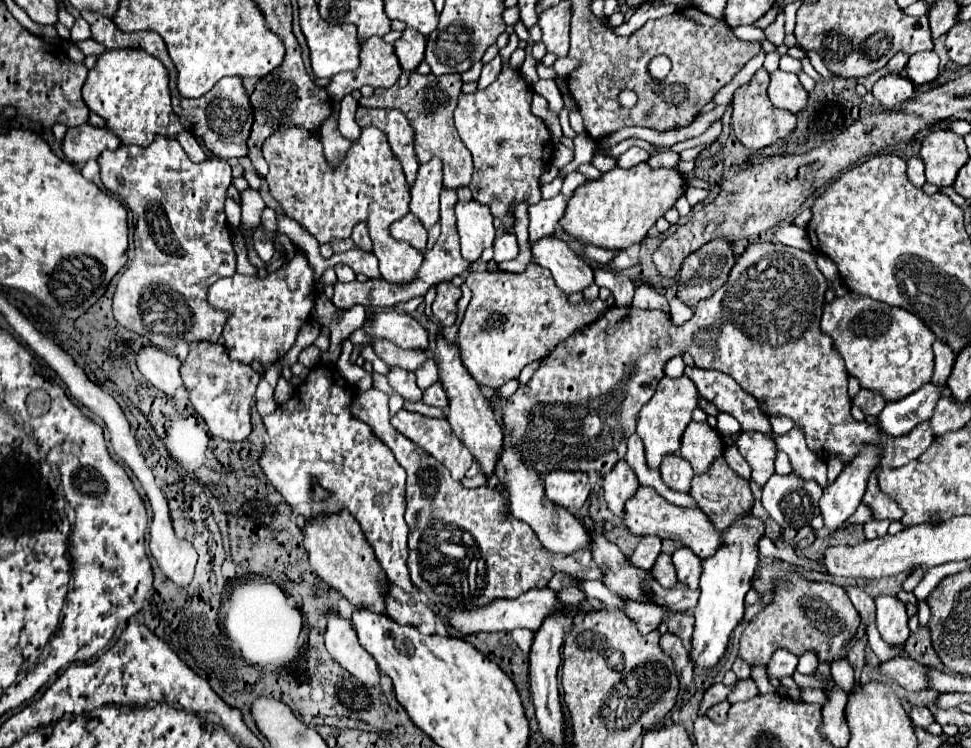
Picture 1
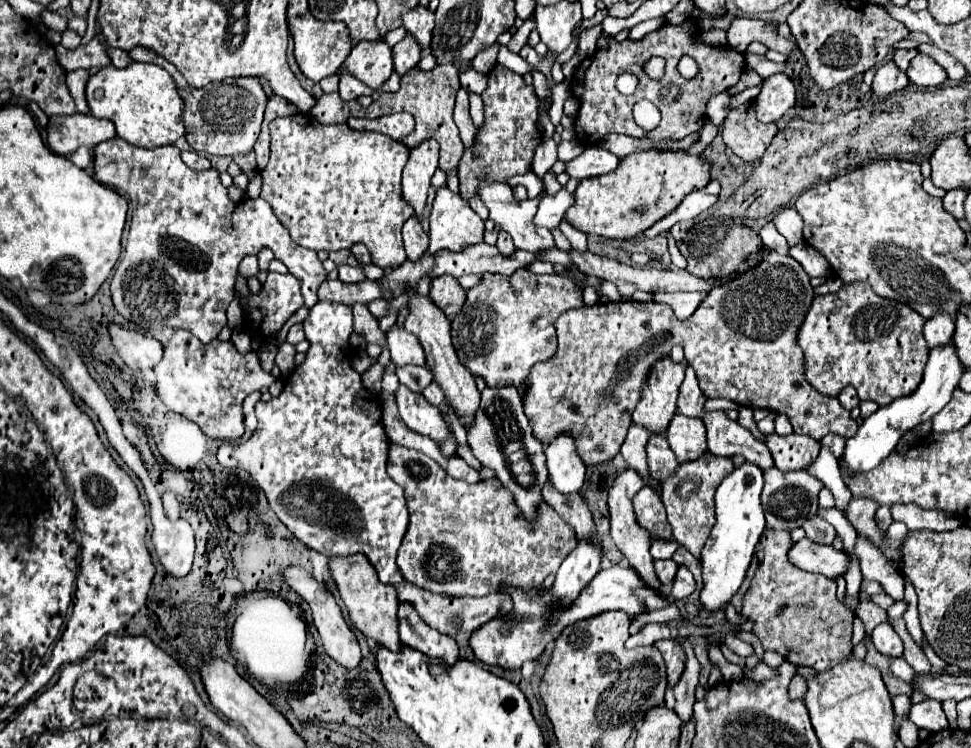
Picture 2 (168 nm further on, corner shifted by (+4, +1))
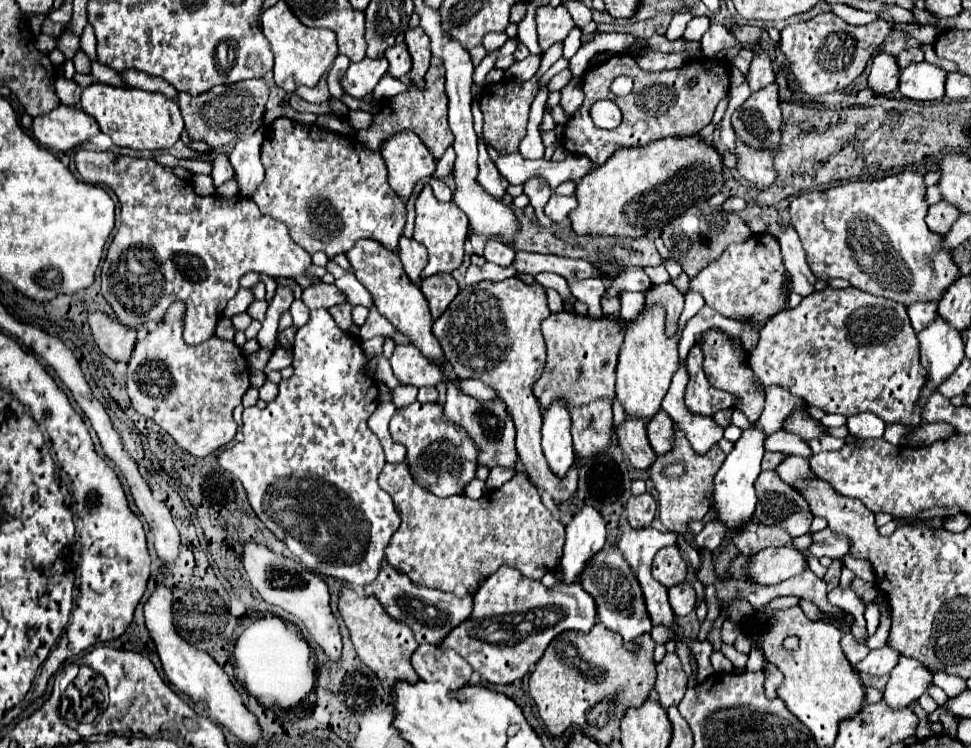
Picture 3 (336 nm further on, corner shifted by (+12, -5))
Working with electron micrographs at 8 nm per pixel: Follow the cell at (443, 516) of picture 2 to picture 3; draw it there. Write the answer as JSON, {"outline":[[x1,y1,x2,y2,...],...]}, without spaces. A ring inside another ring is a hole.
{"outline":[[387,463,379,475,379,485,393,497,393,503,401,515,401,527,391,537,391,543,385,549,385,557,399,573,407,575,421,587,467,597,475,595,479,583,493,575,501,565,511,565,529,579,541,579,545,573,553,573,557,561,561,559,565,527,543,505,537,489,529,485,529,479,525,479,525,475,513,477,501,489,487,491,481,499,471,499,461,493,451,497,435,497,413,481,413,475,405,463]]}

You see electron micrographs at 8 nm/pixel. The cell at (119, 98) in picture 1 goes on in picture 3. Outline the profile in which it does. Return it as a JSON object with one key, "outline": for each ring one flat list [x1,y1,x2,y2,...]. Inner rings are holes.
{"outline":[[91,83,81,93,81,109,97,119,101,131,111,137,113,145,137,151,169,149,183,133,183,117,177,103,163,93,149,93,137,87,113,87]]}

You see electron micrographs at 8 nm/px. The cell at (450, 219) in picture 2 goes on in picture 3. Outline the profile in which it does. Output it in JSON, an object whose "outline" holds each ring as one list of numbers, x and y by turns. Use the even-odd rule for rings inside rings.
{"outline":[[429,185,423,187,415,209,417,209,417,221,415,221,413,239,423,243,429,251,429,263,423,269,423,277,431,277,437,273,451,273,463,263,463,255,465,255,465,239,469,235,469,221,465,213,457,205,453,205,453,201,449,203,439,201]]}

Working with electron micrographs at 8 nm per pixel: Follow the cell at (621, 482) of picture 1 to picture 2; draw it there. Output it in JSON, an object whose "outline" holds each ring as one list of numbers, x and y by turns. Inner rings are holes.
{"outline":[[627,469,623,471,617,479,615,479,615,485,613,489,609,491,609,513,611,513,611,537,615,541,615,545,619,547,619,551,627,557,629,565,637,571,637,575,641,575,641,579,645,579,645,583,651,583,651,587,657,587,657,591,661,589,661,583,657,583,657,575,655,575,655,569,653,569,653,557,649,553,649,547,651,547,651,535,637,523,635,519,635,511,633,511,633,495,645,485,643,477,633,471,633,469]]}

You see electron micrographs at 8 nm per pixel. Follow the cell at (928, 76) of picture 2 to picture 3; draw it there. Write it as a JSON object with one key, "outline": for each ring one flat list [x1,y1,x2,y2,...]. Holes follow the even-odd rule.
{"outline":[[927,61,909,65,901,71,899,91,917,101,939,101,945,97,945,75,947,71]]}

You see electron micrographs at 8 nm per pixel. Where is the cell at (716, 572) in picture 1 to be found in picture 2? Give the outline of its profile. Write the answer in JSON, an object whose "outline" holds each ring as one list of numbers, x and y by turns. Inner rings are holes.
{"outline":[[743,463,733,473,729,473,715,491,715,515,717,523,703,547,701,567,703,567,703,589,701,605,709,611,721,609,741,587,745,573,749,569,753,549,765,531,765,517,761,507,761,487,763,471,753,463]]}

